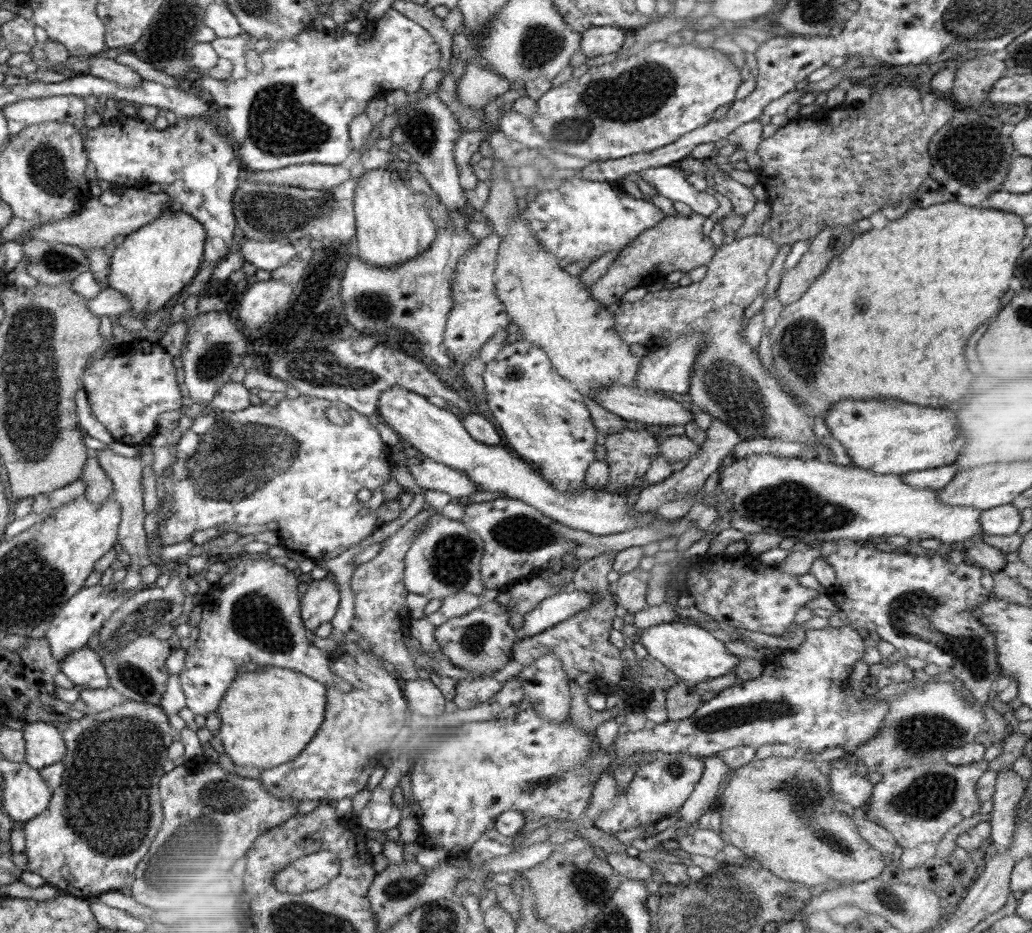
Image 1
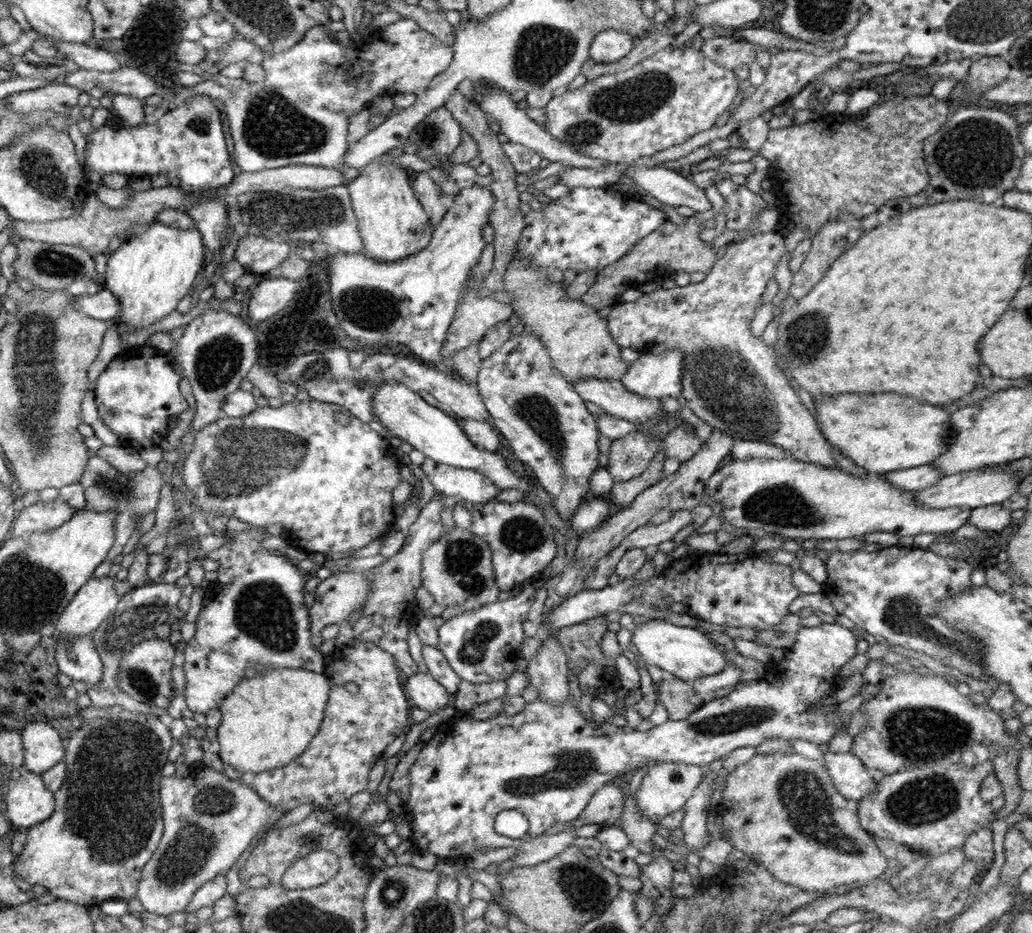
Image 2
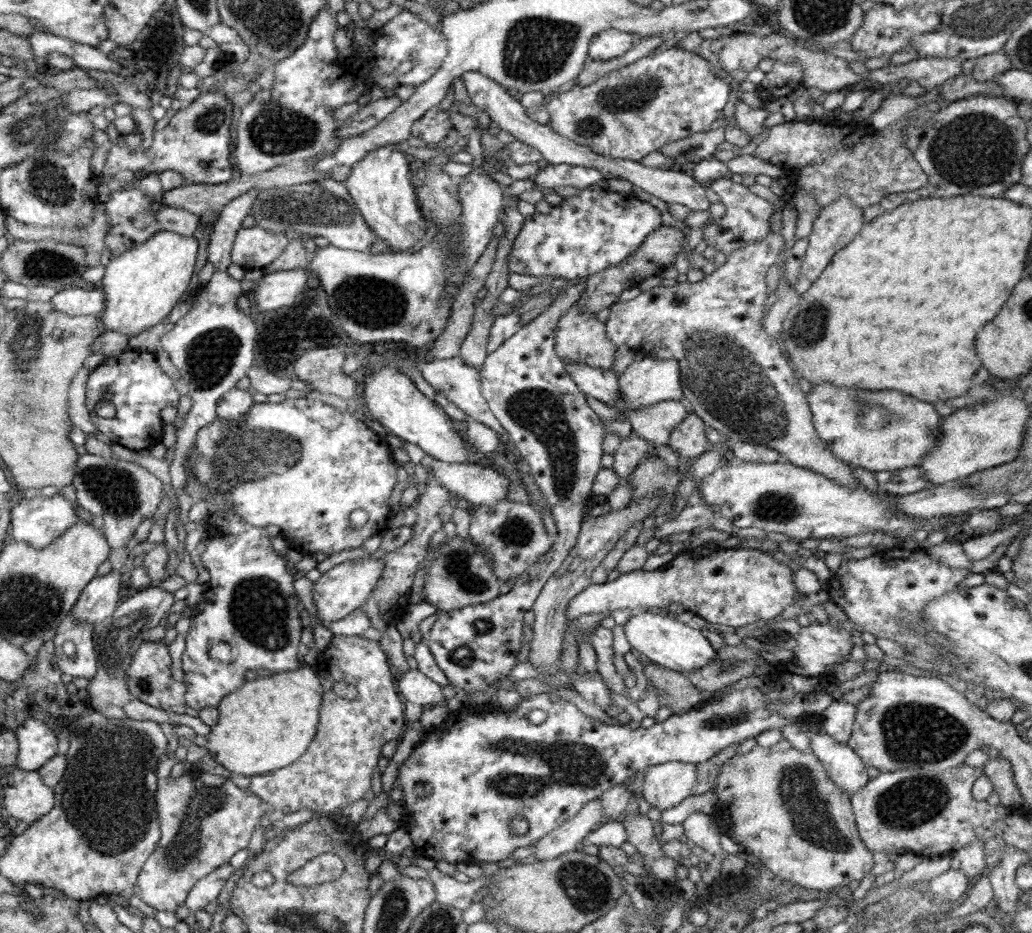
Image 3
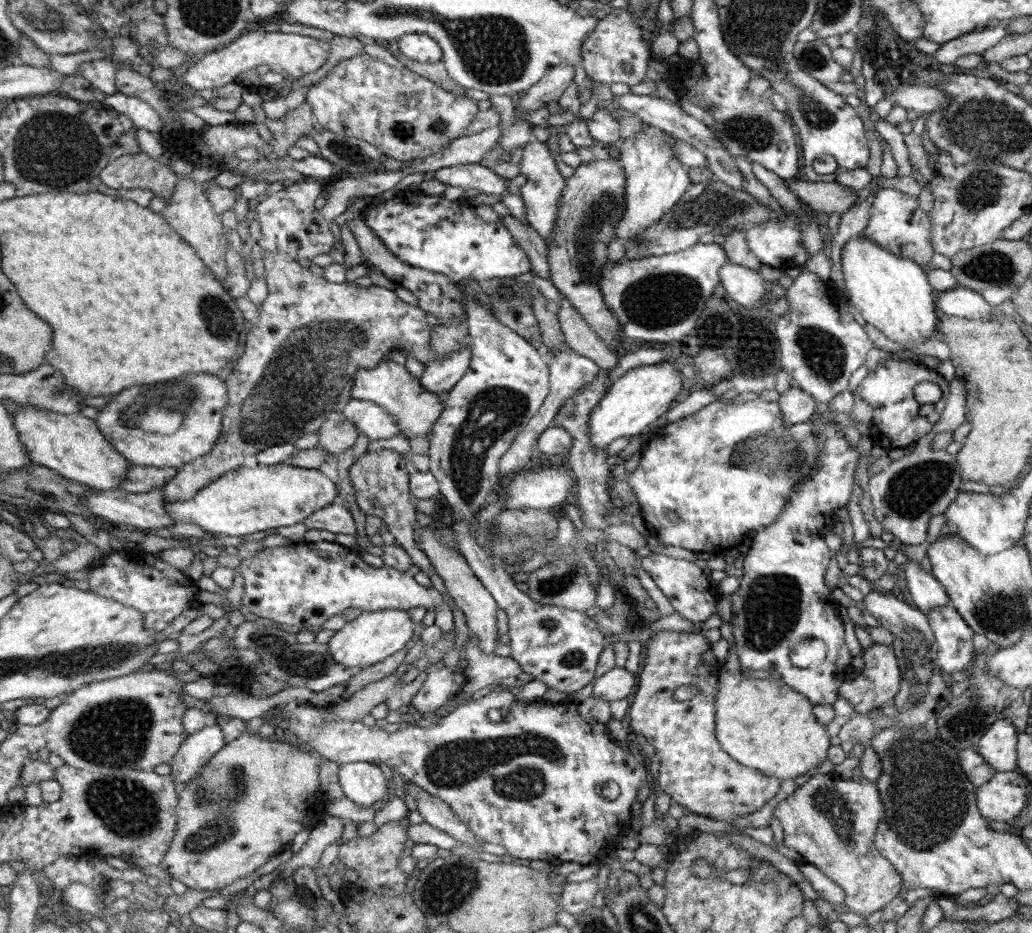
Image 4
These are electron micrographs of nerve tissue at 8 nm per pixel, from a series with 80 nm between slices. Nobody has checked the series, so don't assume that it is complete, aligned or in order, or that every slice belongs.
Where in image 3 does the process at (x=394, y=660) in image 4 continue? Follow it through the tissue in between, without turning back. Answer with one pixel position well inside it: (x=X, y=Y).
(x=682, y=695)

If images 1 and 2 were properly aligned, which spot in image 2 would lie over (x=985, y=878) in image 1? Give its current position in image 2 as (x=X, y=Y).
(x=993, y=879)

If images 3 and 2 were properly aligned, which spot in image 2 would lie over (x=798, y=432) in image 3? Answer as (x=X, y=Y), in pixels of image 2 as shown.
(x=797, y=432)

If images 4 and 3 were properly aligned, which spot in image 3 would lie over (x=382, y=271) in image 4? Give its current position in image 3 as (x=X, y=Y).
(x=649, y=271)

